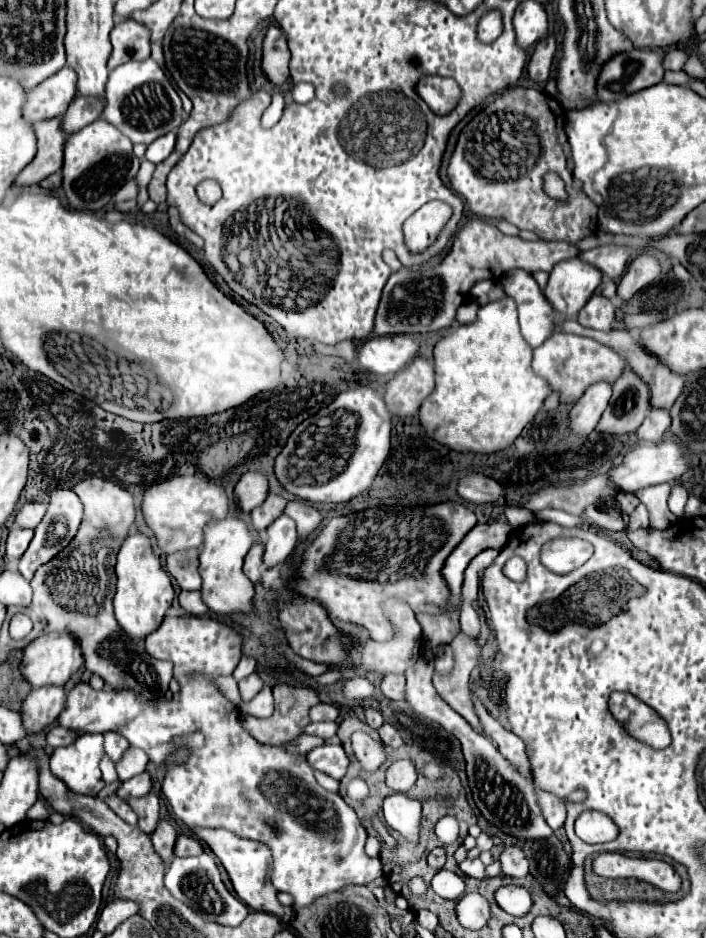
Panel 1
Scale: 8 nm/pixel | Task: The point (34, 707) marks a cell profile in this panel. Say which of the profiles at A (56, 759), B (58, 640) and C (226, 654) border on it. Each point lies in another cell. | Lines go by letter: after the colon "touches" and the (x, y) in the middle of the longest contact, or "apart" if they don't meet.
A: apart
B: touches (50, 685)
C: touches (66, 704)

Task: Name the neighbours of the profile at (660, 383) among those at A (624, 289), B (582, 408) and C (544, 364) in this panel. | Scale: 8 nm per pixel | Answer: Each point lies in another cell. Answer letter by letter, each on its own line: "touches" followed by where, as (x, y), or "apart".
A: apart
B: apart
C: touches (597, 341)

